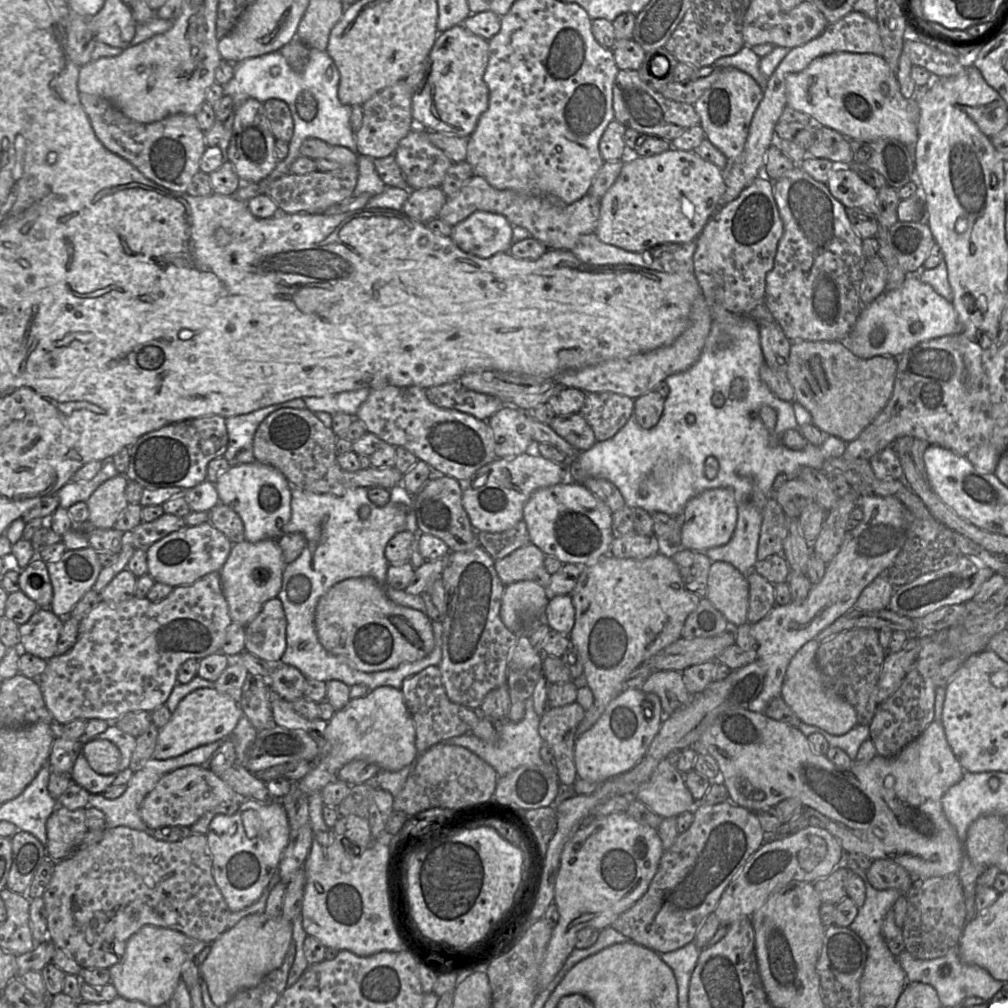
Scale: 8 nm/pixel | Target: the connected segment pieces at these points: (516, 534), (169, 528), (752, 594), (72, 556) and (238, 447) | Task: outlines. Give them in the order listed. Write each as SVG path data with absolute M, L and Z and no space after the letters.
M524 520L519 521L506 531L499 533L476 531L476 536L480 545L494 561L500 560L518 548L530 543L530 537Z
M164 513L152 522L142 522L131 532L125 532L127 542L135 549L148 549L152 544L186 526L184 517Z
M750 571L747 575L749 598L747 622L754 624L762 620L775 603L775 585L757 572Z
M92 547L66 550L56 562L47 562L53 588L50 610L59 617L70 614L77 602L93 588L101 569Z
M295 398L225 419L228 445L223 457L230 467L256 461L253 454L254 434L270 413L281 408L304 409L306 404L302 398Z

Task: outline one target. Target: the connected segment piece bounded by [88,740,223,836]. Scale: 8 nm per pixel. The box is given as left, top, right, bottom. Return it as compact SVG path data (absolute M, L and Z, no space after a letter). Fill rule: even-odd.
M222 740L215 741L206 745L199 746L180 756L172 757L166 760L158 760L151 758L142 769L133 772L132 777L126 785L125 792L116 799L107 799L102 794L90 794L88 804L95 807L105 814L105 823L107 828L125 826L132 829L144 831L153 836L155 830L149 828L142 820L140 815L141 804L146 795L151 792L159 780L166 774L189 765L207 766L213 753L221 746Z

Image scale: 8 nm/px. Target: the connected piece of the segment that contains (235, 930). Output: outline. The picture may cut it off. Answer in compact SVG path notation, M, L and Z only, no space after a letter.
M264 913L247 915L234 927L226 929L210 945L211 951L200 966L201 979L208 987L211 1000L217 1007L226 1004L238 992L257 986L270 972L279 968L292 941L292 922L282 917L270 918Z

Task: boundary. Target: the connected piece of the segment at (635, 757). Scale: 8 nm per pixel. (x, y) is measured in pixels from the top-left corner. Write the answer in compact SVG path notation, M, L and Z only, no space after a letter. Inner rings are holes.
M635 688L623 690L607 705L596 723L576 738L574 761L577 777L592 783L603 783L617 775L628 772L643 758L662 722L663 710L660 699L656 694L644 693L641 689ZM645 701L651 704L651 708L645 708Z

